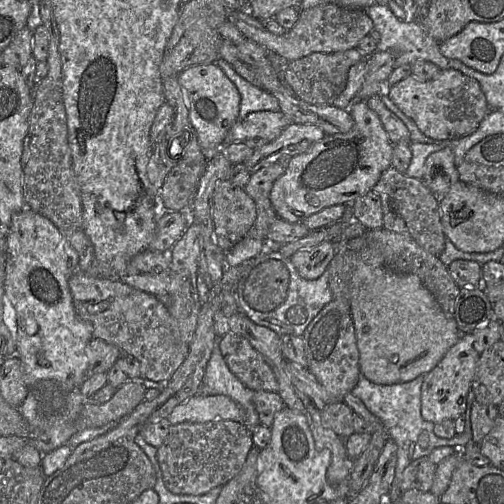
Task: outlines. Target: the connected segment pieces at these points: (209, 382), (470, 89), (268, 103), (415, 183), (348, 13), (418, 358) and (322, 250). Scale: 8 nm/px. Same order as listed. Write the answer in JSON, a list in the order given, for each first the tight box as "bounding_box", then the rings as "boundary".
[{"bounding_box":[199,340,260,432],"boundary":[[[217,340],[206,365],[199,393],[207,396],[225,395],[240,405],[245,411],[244,425],[252,432],[260,425],[258,413],[253,403],[253,390],[244,386],[228,368]]]},{"bounding_box":[385,69,490,140],"boundary":[[[441,69],[432,79],[420,81],[410,75],[385,90],[390,100],[410,119],[427,137],[435,140],[451,140],[474,132],[490,111],[480,84],[473,78],[455,69]]]},{"bounding_box":[214,55,279,119],"boundary":[[[220,55],[214,63],[224,71],[240,93],[241,102],[238,119],[245,118],[251,112],[279,110],[278,100],[272,94],[240,76],[231,64],[220,58]]]},{"bounding_box":[372,166,445,257],"boundary":[[[393,166],[381,174],[372,192],[379,195],[383,211],[383,228],[407,234],[427,252],[439,257],[445,248],[445,234],[440,220],[439,198],[422,180],[407,177]]]},{"bounding_box":[226,3,374,62],"boundary":[[[330,3],[301,10],[296,24],[282,35],[267,30],[265,22],[254,18],[245,8],[229,11],[226,20],[235,25],[245,38],[255,41],[269,53],[276,53],[288,62],[312,53],[335,53],[357,48],[361,39],[374,28],[365,10],[349,9]]]},{"bounding_box":[350,264,460,385],"boundary":[[[358,264],[350,280],[350,307],[360,372],[380,385],[404,383],[426,375],[460,339],[454,317],[447,317],[415,274]]]},{"bounding_box":[290,242,336,280],"boundary":[[[323,242],[318,246],[300,250],[290,258],[299,275],[306,280],[319,278],[327,269],[336,253],[336,246]]]}]

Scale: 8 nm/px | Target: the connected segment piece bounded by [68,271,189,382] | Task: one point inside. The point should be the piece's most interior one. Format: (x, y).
(139, 324)

